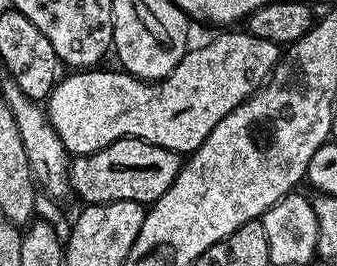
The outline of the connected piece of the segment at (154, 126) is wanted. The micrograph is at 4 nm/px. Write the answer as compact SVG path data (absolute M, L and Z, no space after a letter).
M222 30L215 40L202 44L199 48L191 47L184 58L162 80L138 80L129 72L98 72L102 70L74 70L63 75L51 90L45 101L46 117L52 122L52 130L60 134L60 142L64 142L66 151L71 157L87 156L96 150L106 148L120 138L140 138L152 142L156 146L164 146L173 152L189 154L198 149L216 130L216 122L236 106L243 104L258 88L265 84L270 72L278 64L279 45L268 42L264 38L256 38L245 30Z

